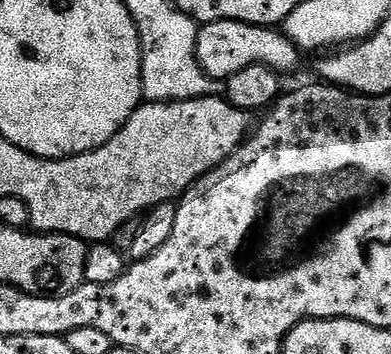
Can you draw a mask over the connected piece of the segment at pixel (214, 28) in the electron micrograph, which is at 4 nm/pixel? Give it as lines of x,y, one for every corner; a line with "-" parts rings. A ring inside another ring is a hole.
217,19
215,23
199,26
195,41
195,53
199,65
215,81
225,81
229,79
232,73
236,73
252,63
263,63
265,67
270,67
279,73
285,73
285,71
292,70
297,65
298,58
300,58
298,46
281,30
274,27
257,27
255,23
241,23
231,19

